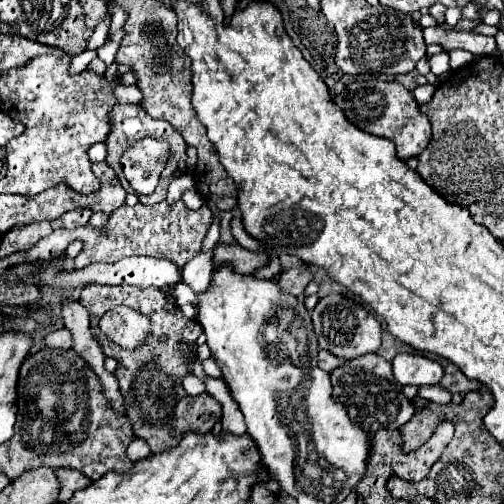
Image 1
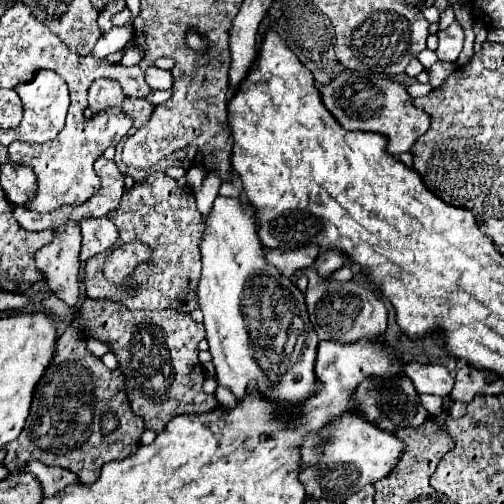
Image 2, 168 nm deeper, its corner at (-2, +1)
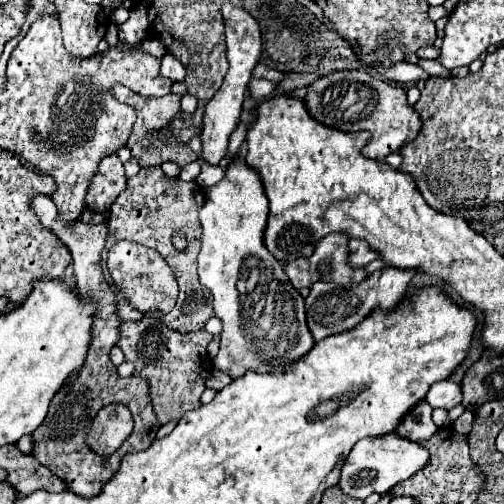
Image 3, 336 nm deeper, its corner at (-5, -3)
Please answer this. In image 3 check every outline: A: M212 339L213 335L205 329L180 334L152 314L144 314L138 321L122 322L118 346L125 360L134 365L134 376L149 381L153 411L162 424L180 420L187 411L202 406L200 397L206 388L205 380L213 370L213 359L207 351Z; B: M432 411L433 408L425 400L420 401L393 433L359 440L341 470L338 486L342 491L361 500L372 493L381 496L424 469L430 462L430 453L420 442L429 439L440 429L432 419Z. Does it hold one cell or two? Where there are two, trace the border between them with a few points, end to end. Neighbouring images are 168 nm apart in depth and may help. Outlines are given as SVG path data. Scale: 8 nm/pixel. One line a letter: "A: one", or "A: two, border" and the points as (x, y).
A: one
B: two, border (393, 432), (404, 438), (419, 442)

